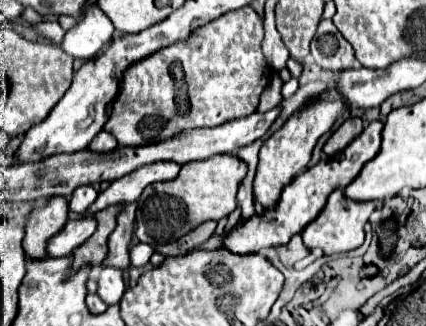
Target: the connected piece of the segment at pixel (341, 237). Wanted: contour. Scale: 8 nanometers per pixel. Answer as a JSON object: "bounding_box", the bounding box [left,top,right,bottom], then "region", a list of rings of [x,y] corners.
{"bounding_box":[302,189,374,255],"region":[[[338,189],[338,191],[330,193],[330,197],[328,197],[324,209],[320,211],[320,215],[304,227],[304,231],[302,231],[304,245],[308,249],[320,247],[324,251],[324,255],[336,255],[336,253],[352,251],[352,249],[356,249],[364,243],[364,225],[368,223],[368,217],[370,217],[372,211],[374,211],[372,201],[358,203],[358,201],[346,199],[344,193]]]}

